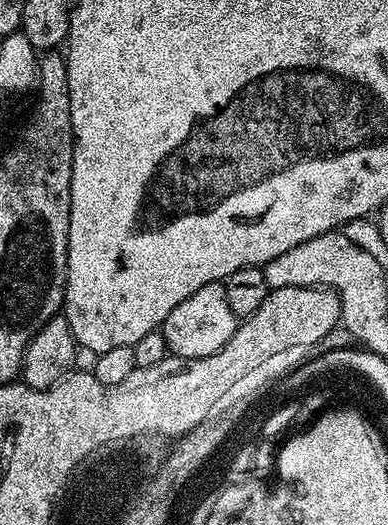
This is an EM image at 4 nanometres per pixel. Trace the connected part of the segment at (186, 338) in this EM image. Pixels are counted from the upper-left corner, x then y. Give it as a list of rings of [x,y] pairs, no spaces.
[[[222,282],[204,284],[188,300],[180,300],[172,312],[161,324],[161,332],[166,341],[167,351],[179,359],[203,358],[218,354],[224,344],[233,336],[234,330],[238,327],[239,319],[234,317],[232,308],[228,308],[228,296]]]

